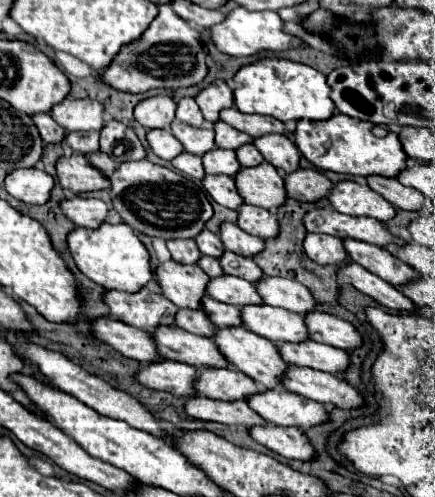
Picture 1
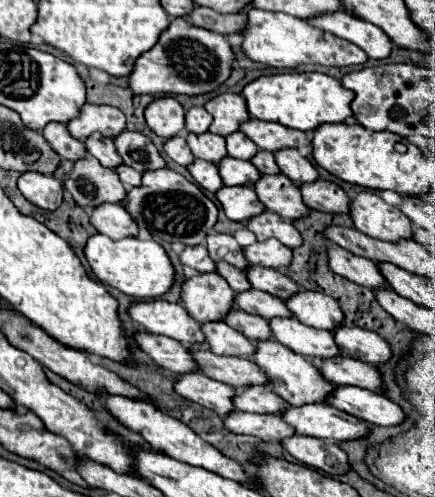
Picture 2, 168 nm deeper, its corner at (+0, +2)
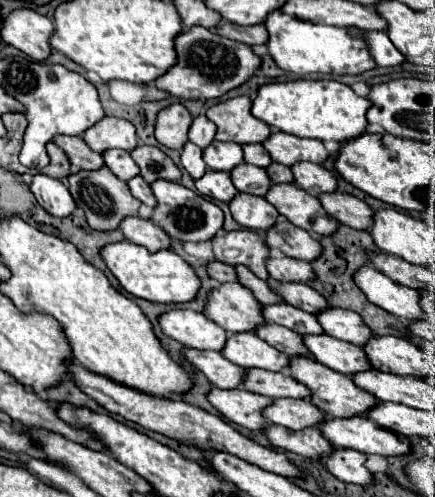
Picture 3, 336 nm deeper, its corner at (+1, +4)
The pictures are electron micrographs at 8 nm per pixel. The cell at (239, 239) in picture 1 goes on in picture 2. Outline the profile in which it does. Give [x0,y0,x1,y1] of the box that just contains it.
[244,238,292,268]

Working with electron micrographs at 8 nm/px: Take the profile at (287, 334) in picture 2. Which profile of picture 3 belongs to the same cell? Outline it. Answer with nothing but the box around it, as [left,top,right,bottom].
[303,334,373,376]

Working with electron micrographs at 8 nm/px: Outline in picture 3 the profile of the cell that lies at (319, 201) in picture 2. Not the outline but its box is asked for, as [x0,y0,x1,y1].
[319,192,373,230]

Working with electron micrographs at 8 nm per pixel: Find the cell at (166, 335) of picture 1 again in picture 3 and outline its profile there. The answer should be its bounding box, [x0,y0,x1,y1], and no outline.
[241,368,311,400]

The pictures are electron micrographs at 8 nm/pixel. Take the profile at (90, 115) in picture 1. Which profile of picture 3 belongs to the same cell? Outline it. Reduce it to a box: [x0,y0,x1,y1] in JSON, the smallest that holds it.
[83,116,137,154]

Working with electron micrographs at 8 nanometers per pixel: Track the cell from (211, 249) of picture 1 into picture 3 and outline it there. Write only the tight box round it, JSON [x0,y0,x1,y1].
[213,230,269,280]

